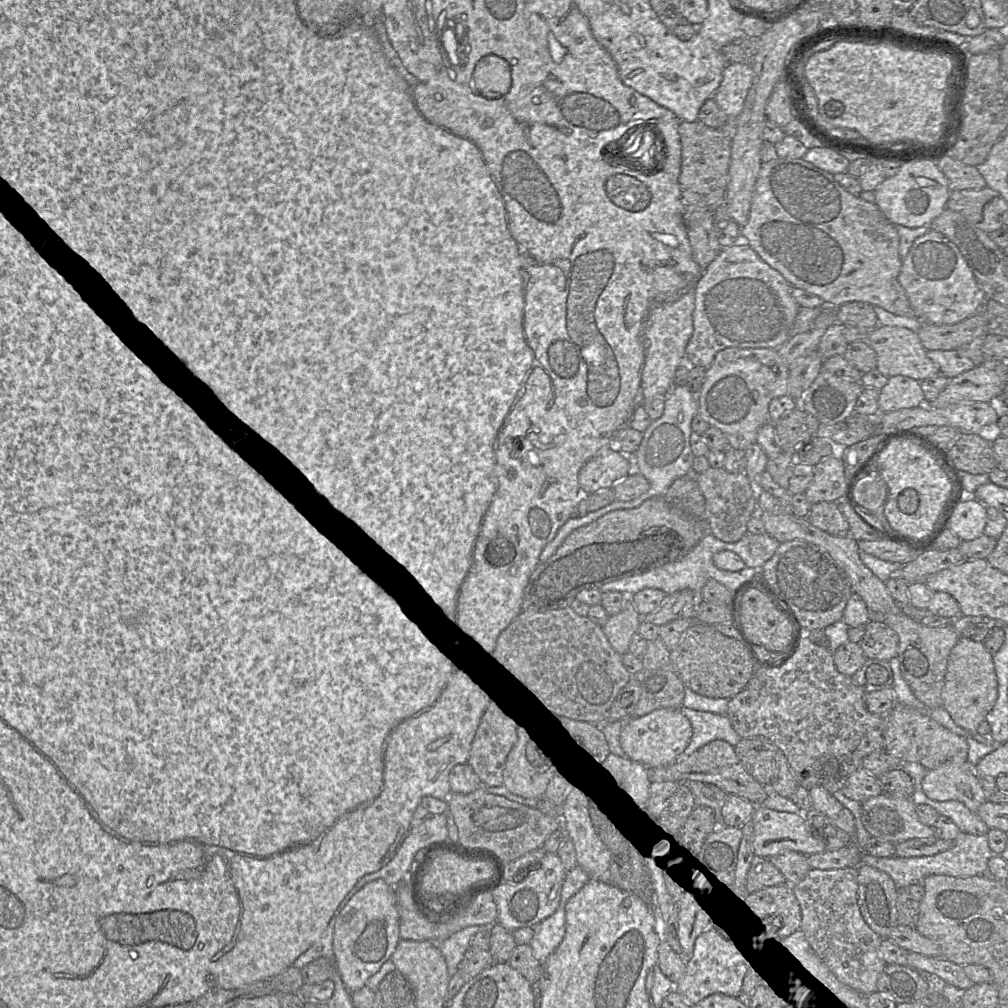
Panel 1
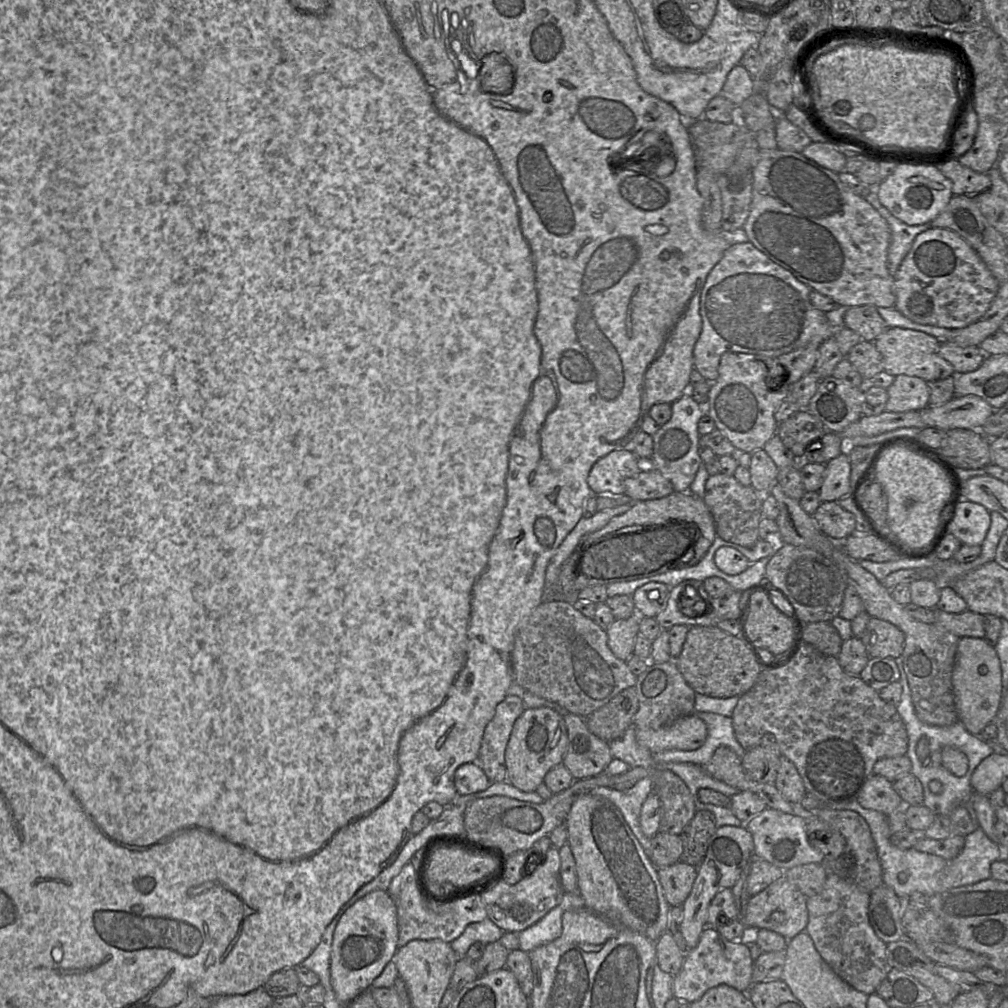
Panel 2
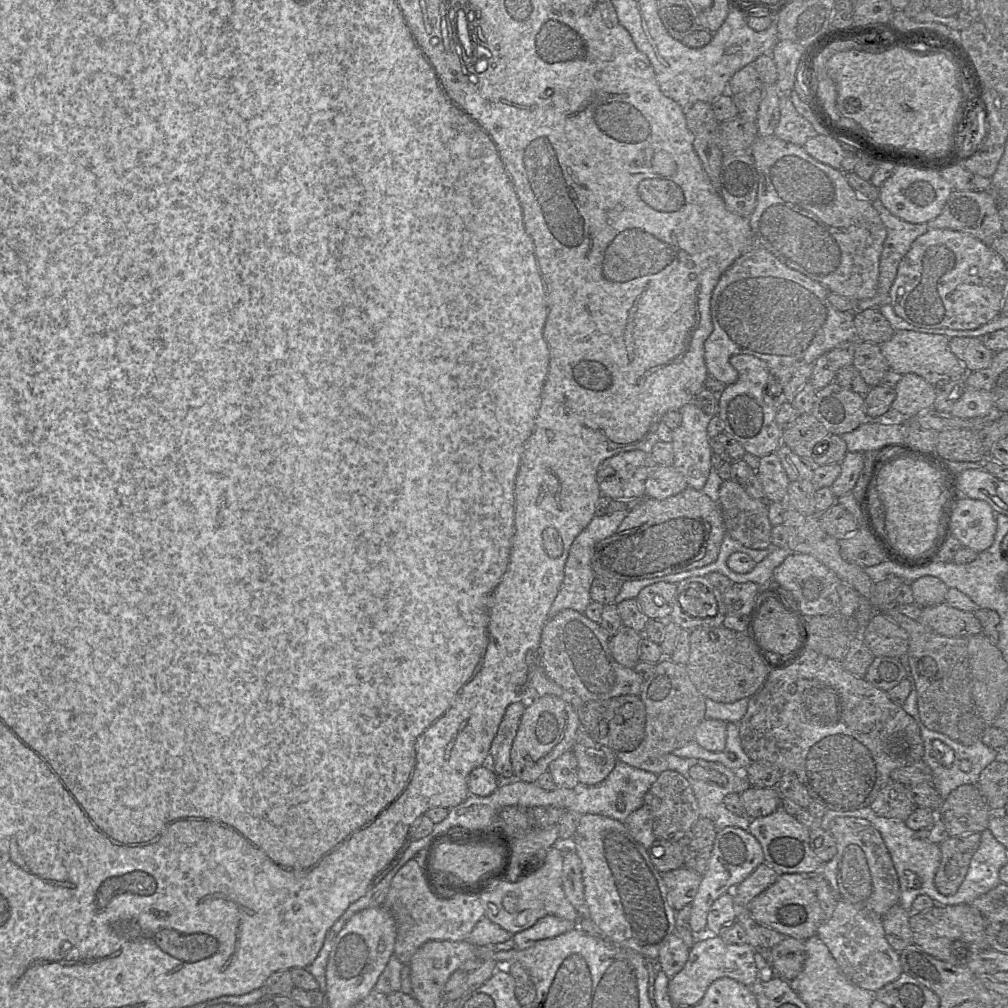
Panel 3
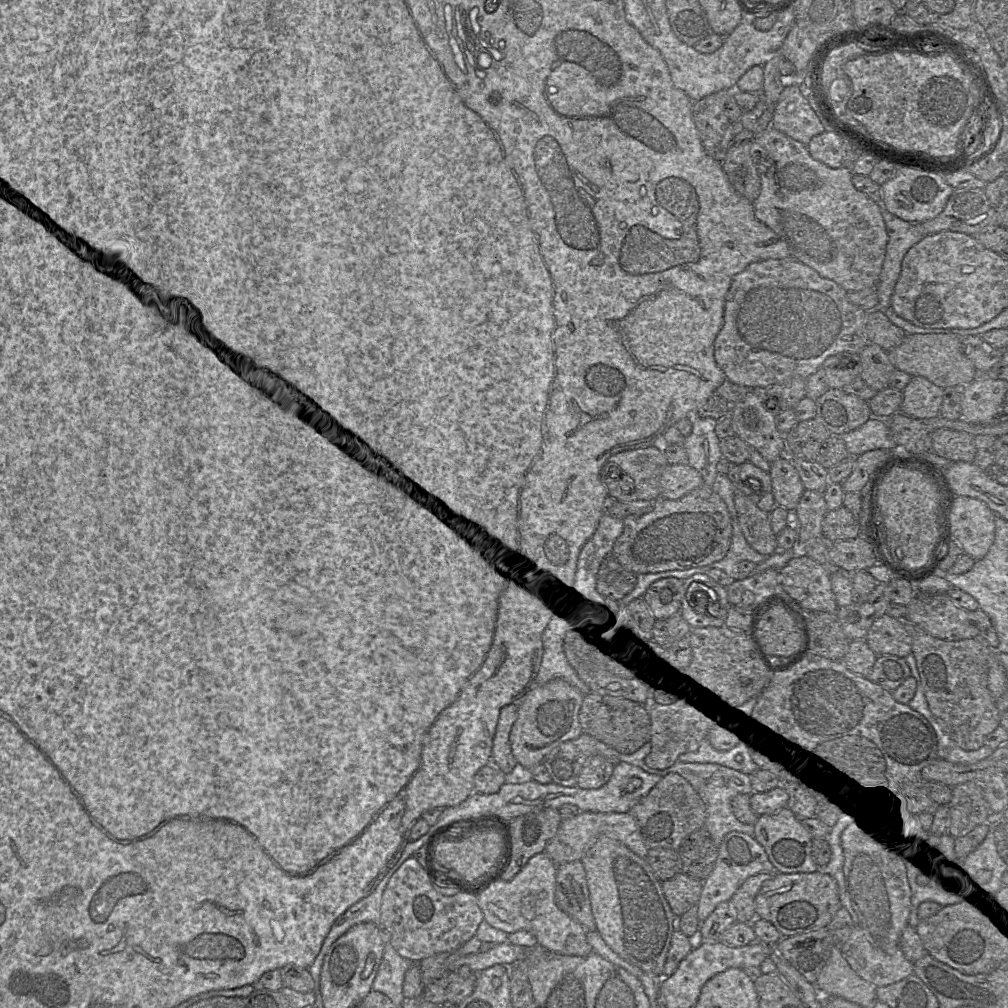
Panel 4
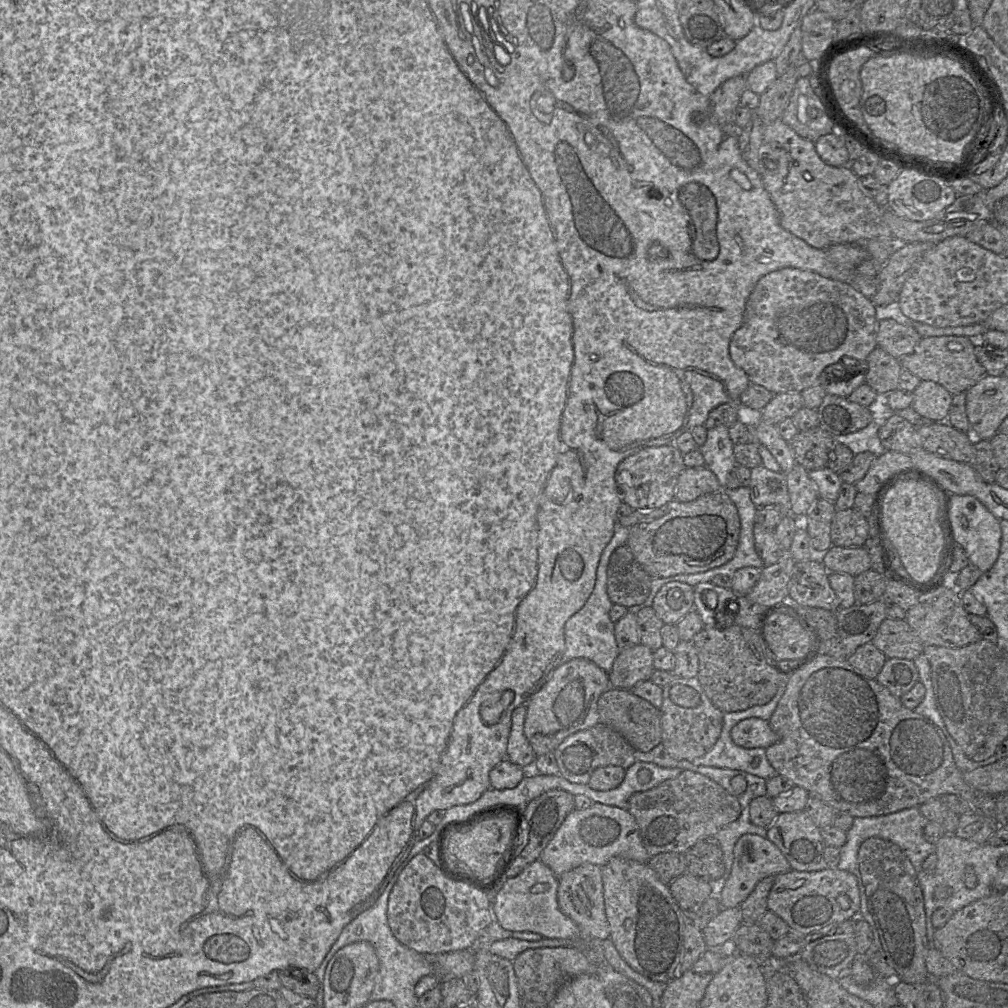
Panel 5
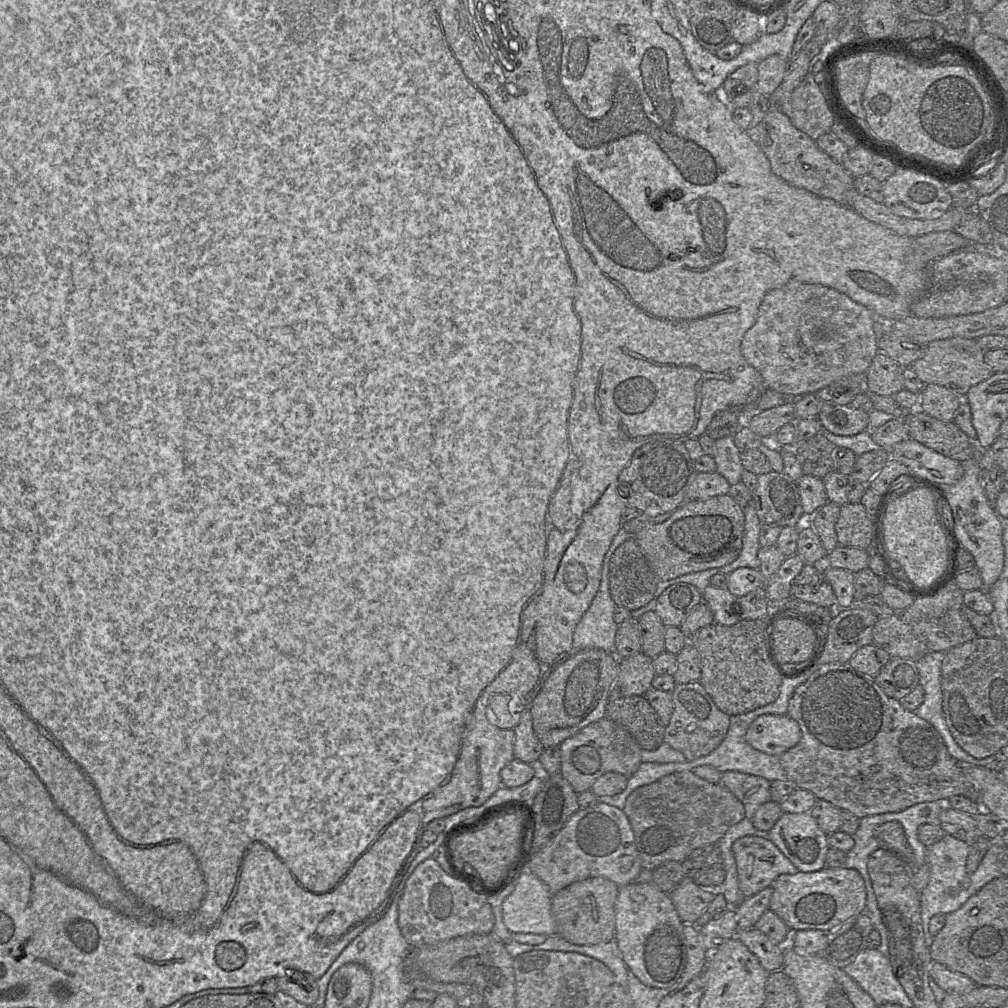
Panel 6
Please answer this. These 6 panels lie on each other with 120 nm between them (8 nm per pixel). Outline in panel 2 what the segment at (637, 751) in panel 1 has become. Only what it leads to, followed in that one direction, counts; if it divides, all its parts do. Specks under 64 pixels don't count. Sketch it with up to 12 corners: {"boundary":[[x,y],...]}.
{"boundary":[[694,714],[659,729],[636,729],[638,744],[652,753],[693,751],[706,738]]}

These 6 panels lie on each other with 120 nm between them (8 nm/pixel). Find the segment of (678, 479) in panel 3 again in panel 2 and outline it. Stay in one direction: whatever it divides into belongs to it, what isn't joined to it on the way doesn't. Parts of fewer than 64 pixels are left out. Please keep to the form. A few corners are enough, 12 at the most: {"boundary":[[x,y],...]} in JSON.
{"boundary":[[653,468],[625,479],[634,501],[659,499],[672,492],[671,482]]}

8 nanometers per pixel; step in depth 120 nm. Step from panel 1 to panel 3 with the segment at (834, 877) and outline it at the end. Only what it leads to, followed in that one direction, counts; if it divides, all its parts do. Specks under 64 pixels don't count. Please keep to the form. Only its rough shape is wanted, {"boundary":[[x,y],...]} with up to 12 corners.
{"boundary":[[838,899],[816,935],[876,992],[903,973],[882,918]]}

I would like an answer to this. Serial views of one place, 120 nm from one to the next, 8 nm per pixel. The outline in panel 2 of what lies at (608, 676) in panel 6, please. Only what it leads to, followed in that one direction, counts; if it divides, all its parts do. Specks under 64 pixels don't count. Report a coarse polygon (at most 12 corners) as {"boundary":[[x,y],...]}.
{"boundary":[[525,709],[505,751],[507,782],[534,792],[568,746],[564,718]]}

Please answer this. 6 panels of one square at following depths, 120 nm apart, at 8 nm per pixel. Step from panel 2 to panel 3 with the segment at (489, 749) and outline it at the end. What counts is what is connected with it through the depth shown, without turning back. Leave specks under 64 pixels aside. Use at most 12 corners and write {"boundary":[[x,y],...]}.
{"boundary":[[509,704],[491,743],[498,777],[514,775],[510,750],[525,706]]}

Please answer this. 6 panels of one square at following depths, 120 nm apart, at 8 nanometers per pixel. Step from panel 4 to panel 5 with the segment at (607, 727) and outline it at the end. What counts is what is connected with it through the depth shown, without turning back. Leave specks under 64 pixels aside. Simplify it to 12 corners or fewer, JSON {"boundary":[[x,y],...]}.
{"boundary":[[630,690],[600,695],[599,723],[635,750],[661,743],[659,709]]}

